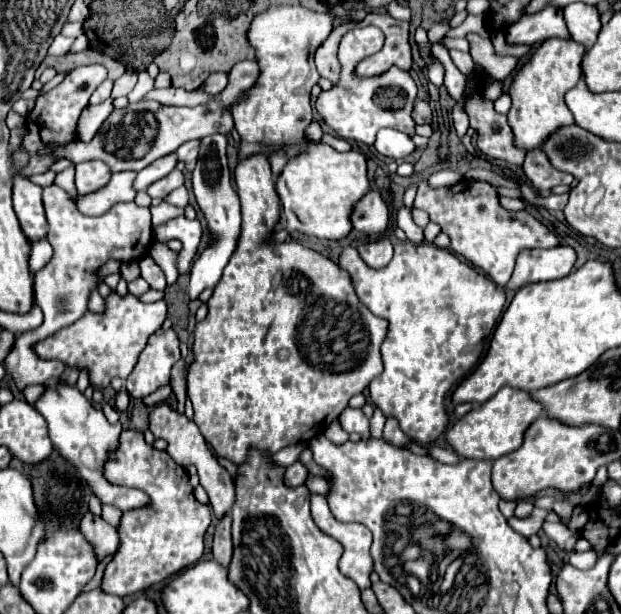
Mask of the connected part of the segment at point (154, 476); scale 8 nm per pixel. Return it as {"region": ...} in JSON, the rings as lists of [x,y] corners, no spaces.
{"region":[[[123,430],[119,446],[105,462],[103,474],[111,484],[139,488],[151,498],[149,508],[129,510],[121,518],[117,528],[121,540],[119,552],[103,572],[101,590],[105,594],[123,598],[147,590],[149,586],[161,584],[177,572],[193,566],[203,556],[203,536],[211,524],[211,510],[195,500],[185,468],[173,462],[167,452],[149,446],[141,432]]]}

